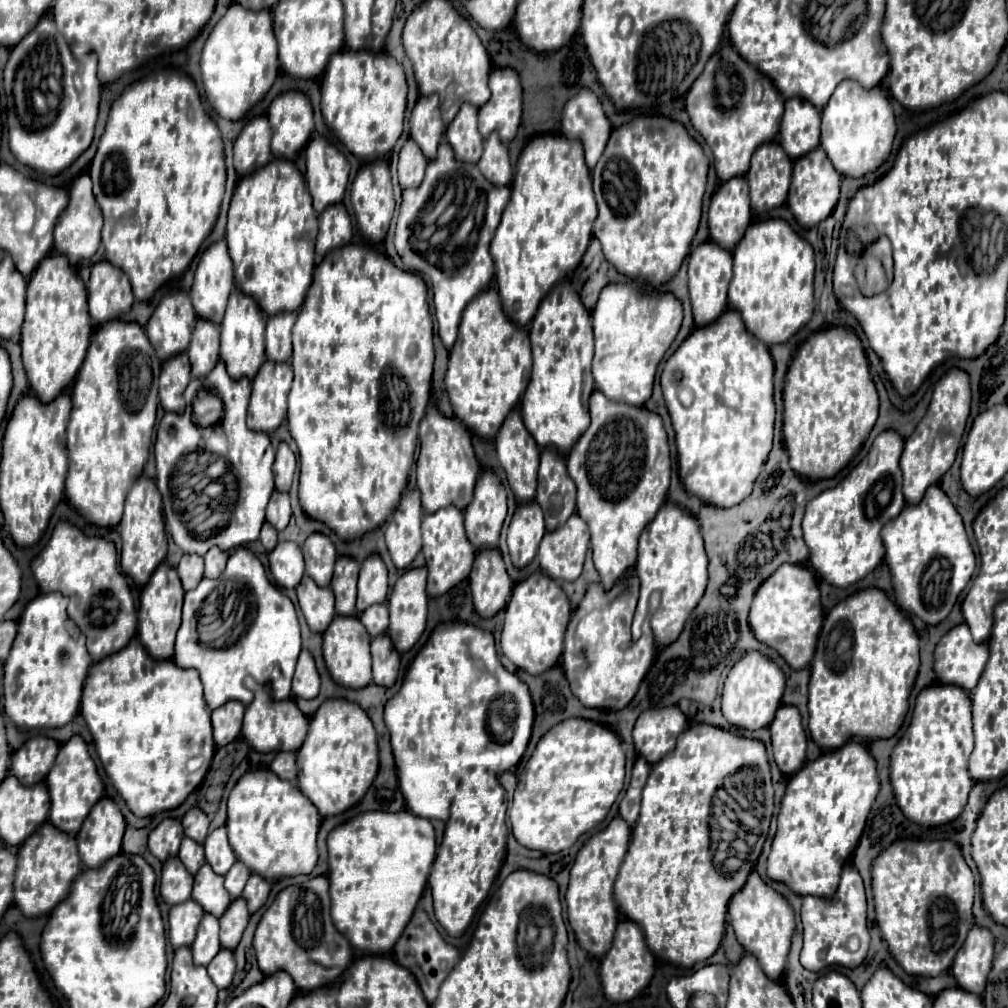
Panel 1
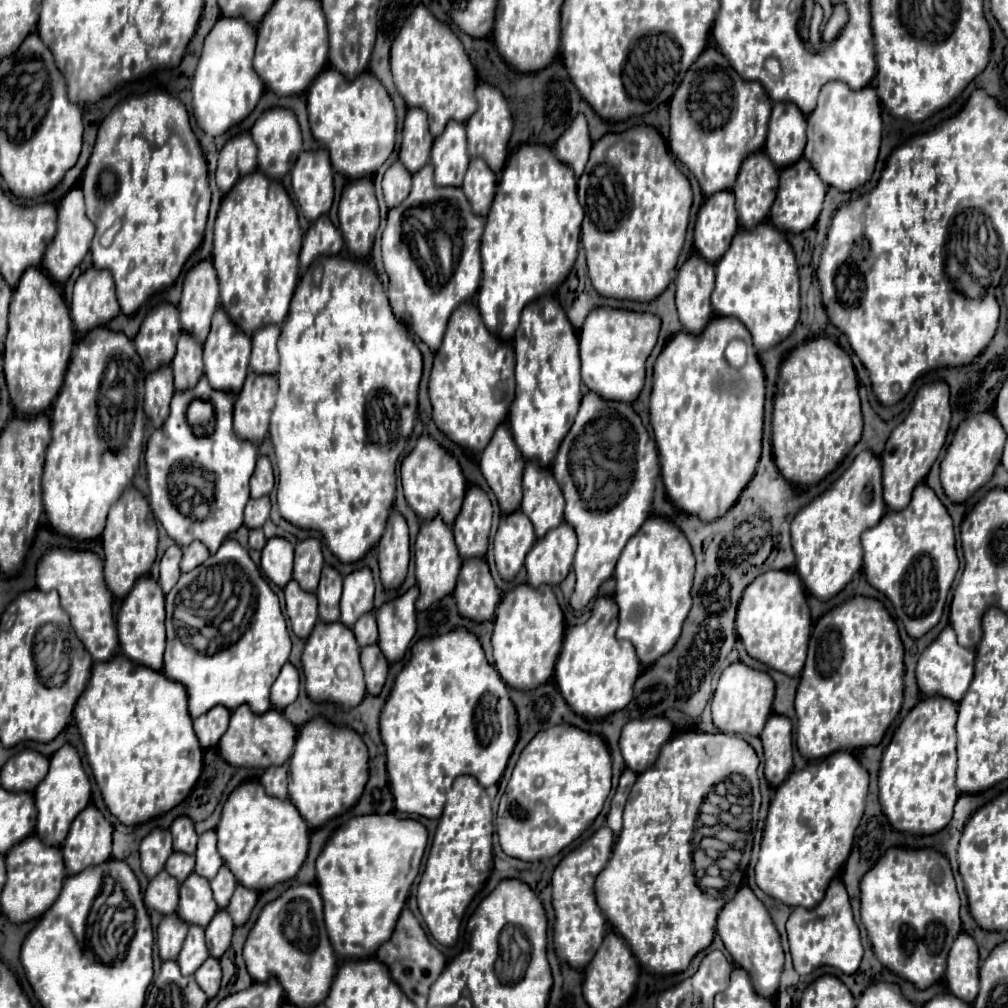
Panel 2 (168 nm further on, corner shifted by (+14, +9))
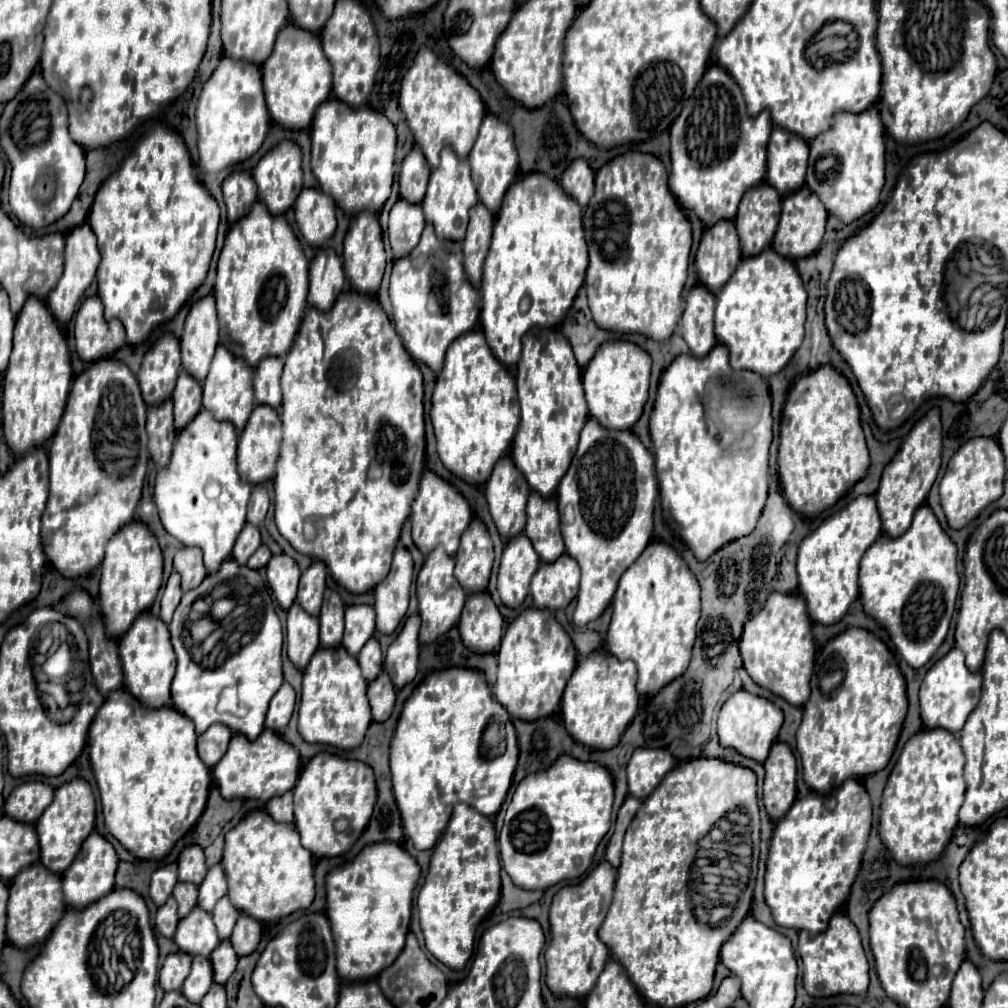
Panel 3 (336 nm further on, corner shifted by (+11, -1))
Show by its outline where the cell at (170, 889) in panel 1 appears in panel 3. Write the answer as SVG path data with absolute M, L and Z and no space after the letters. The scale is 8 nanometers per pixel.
M169 898L167 904L157 910L155 926L157 926L157 930L159 930L165 938L173 938L173 934L175 934L175 930L177 930L177 922L179 922L177 906L175 906L175 900Z

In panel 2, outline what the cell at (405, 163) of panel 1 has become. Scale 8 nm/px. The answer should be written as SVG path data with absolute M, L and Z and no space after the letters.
M394 160L382 178L382 190L384 190L388 208L400 204L408 196L412 186L410 180L412 180L412 174L406 170L406 166L400 160Z

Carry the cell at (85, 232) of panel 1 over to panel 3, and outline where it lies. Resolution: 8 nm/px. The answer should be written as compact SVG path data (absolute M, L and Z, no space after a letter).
M83 224L79 230L71 230L71 234L67 234L65 242L67 242L65 244L65 270L63 270L55 290L47 298L47 308L61 326L67 326L69 320L73 318L73 314L77 312L77 306L83 300L85 290L91 286L97 266L99 266L99 260L101 260L99 248L95 242L95 234L89 224Z

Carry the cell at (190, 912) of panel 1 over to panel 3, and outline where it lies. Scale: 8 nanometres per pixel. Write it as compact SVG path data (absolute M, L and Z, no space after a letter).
M171 954L167 956L161 972L159 972L159 986L163 992L181 990L185 978L191 972L191 956L189 954Z

